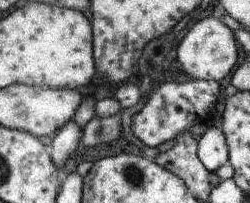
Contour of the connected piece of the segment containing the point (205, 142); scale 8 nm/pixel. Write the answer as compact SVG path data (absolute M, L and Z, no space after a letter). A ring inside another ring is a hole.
M209 123L209 127L198 141L197 155L209 172L216 172L227 163L229 150L221 128Z

